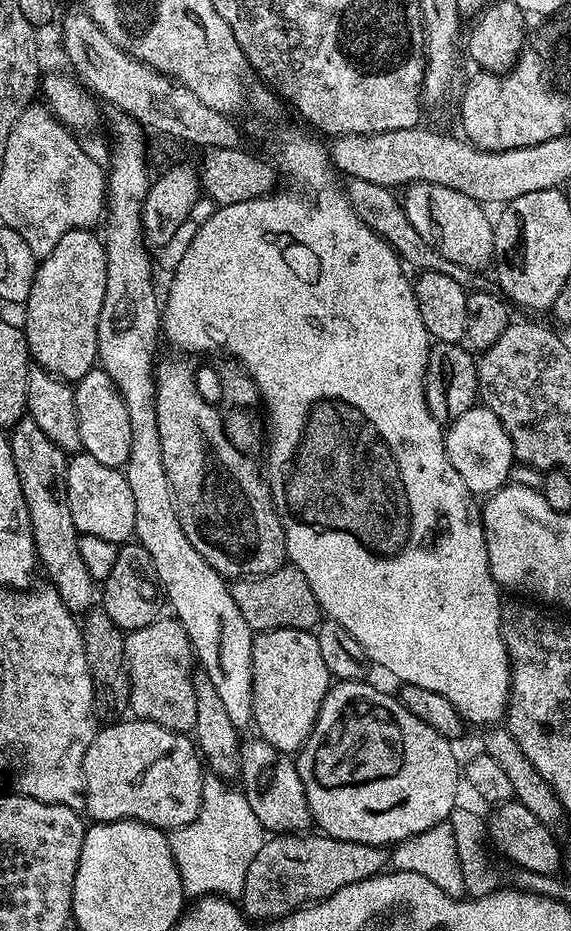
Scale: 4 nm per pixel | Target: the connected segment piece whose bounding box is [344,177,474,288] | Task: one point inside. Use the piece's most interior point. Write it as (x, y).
(377, 205)

